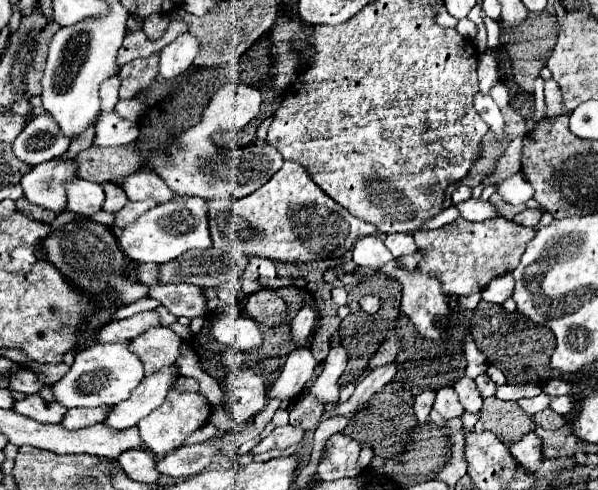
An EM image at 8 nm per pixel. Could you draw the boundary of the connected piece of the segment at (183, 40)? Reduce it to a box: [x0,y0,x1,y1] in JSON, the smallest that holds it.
[159,33,201,79]

